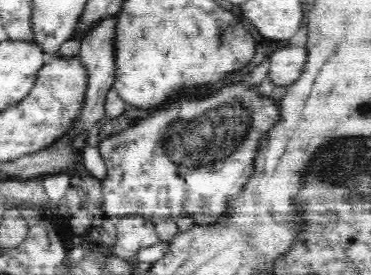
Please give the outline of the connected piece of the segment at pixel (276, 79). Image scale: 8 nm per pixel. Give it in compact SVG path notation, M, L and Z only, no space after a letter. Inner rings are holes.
M287 46L270 56L269 78L277 86L289 86L300 76L306 62L306 47Z

